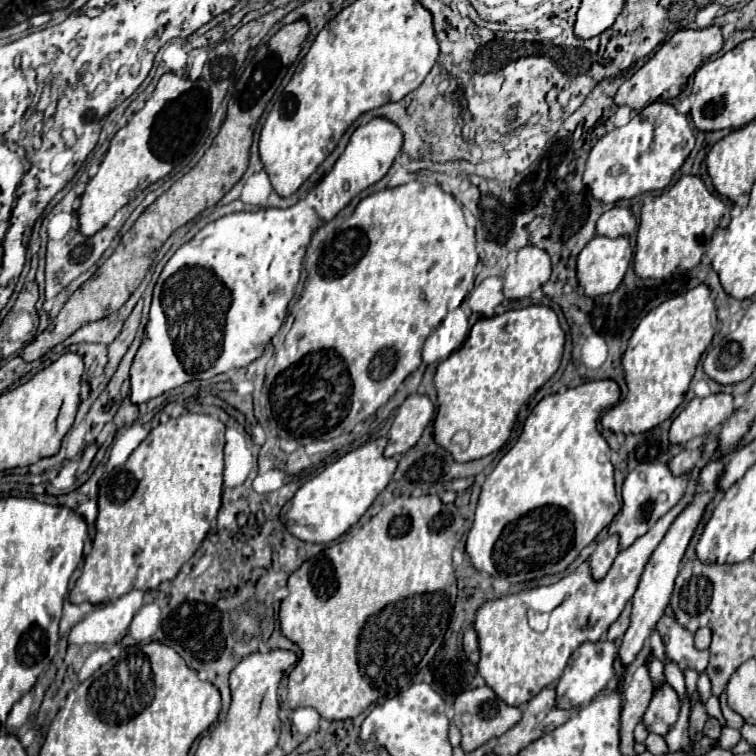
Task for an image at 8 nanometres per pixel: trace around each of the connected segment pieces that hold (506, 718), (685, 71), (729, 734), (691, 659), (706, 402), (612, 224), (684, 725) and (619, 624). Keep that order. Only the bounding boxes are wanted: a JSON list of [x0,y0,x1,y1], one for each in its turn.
[[454,687,522,753],[614,25,722,109],[716,727,742,749],[656,615,708,673],[670,393,734,445],[596,207,636,237],[664,699,690,751],[608,603,632,641]]

